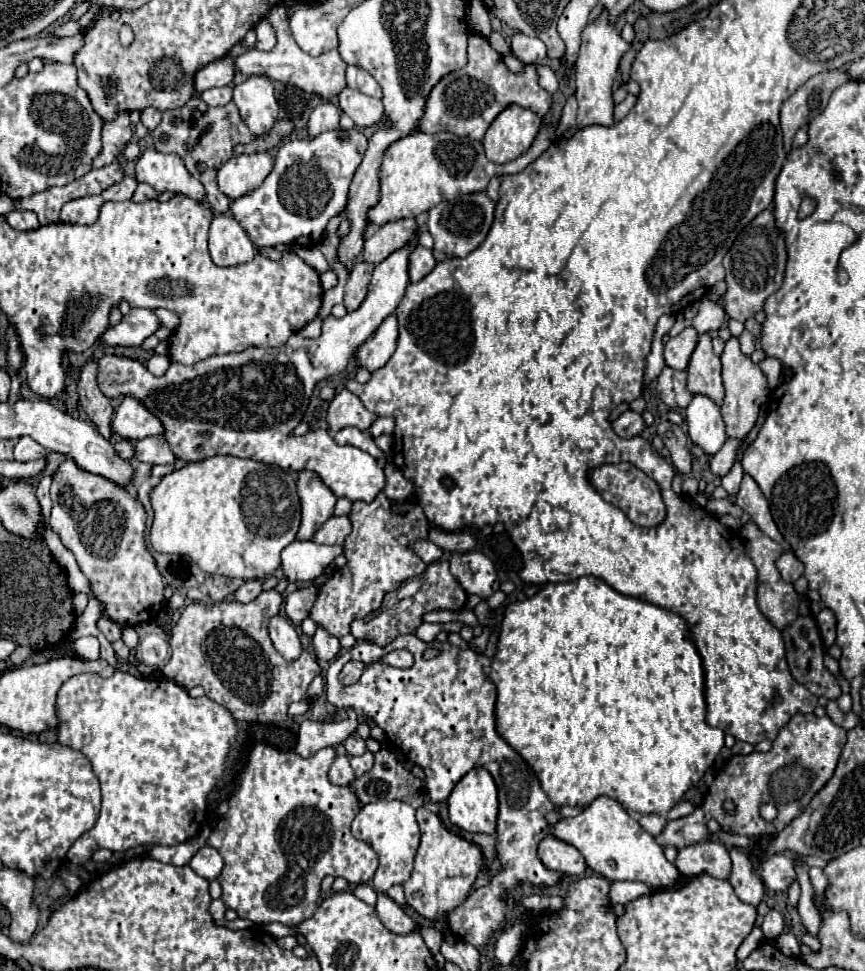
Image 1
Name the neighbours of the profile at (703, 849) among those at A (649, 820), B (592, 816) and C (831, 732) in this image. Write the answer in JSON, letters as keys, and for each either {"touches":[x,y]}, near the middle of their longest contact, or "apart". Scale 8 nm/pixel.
{"A":"apart","B":{"touches":[678,870]},"C":{"touches":[695,843]}}

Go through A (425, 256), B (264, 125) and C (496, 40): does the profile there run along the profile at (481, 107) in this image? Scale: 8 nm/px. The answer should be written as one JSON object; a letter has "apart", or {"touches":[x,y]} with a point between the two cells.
{"A":"apart","B":"apart","C":{"touches":[494,48]}}

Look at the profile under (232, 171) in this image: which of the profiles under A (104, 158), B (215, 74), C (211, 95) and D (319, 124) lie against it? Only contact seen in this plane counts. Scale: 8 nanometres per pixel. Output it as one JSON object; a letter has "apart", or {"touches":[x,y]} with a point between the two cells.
{"A":"apart","B":"apart","C":"apart","D":"apart"}

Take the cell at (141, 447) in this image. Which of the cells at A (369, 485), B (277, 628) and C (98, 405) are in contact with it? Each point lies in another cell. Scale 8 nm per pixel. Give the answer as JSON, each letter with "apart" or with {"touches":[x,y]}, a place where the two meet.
{"A":{"touches":[169,446]},"B":"apart","C":"apart"}

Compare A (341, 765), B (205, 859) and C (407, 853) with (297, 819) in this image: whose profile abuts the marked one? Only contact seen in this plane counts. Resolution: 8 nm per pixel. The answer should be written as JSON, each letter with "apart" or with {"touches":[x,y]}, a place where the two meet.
{"A":{"touches":[328,776]},"B":{"touches":[220,855]},"C":{"touches":[364,843]}}

